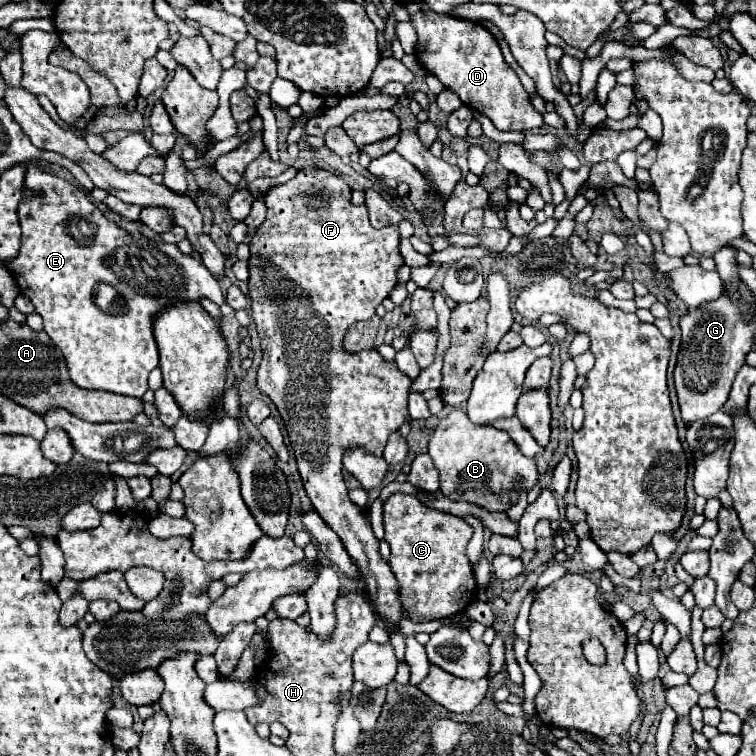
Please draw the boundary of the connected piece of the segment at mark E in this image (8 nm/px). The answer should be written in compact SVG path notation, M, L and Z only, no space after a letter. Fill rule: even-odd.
M31 164L27 168L25 174L25 186L35 190L35 198L31 200L23 200L19 204L19 222L23 228L23 240L21 240L21 252L19 256L7 266L11 276L15 278L15 282L19 284L21 292L27 292L31 288L31 302L35 306L35 312L41 314L43 324L45 324L45 332L49 334L49 338L55 342L57 348L61 348L65 360L67 360L67 368L71 374L71 380L79 386L79 388L87 388L87 390L107 390L107 392L115 392L115 394L123 394L123 396L133 396L133 398L141 398L147 392L147 376L153 368L157 368L159 364L159 350L157 350L157 342L153 336L153 318L163 312L167 306L177 304L177 302L201 302L203 298L209 298L215 304L223 304L223 294L221 294L221 286L219 282L207 272L207 268L191 258L179 252L179 248L175 244L165 244L165 242L153 242L147 240L141 232L127 232L121 226L117 226L115 222L111 222L109 218L103 216L103 212L87 198L87 194L71 184L61 180L59 176L53 176L49 172L45 172L41 166Z

